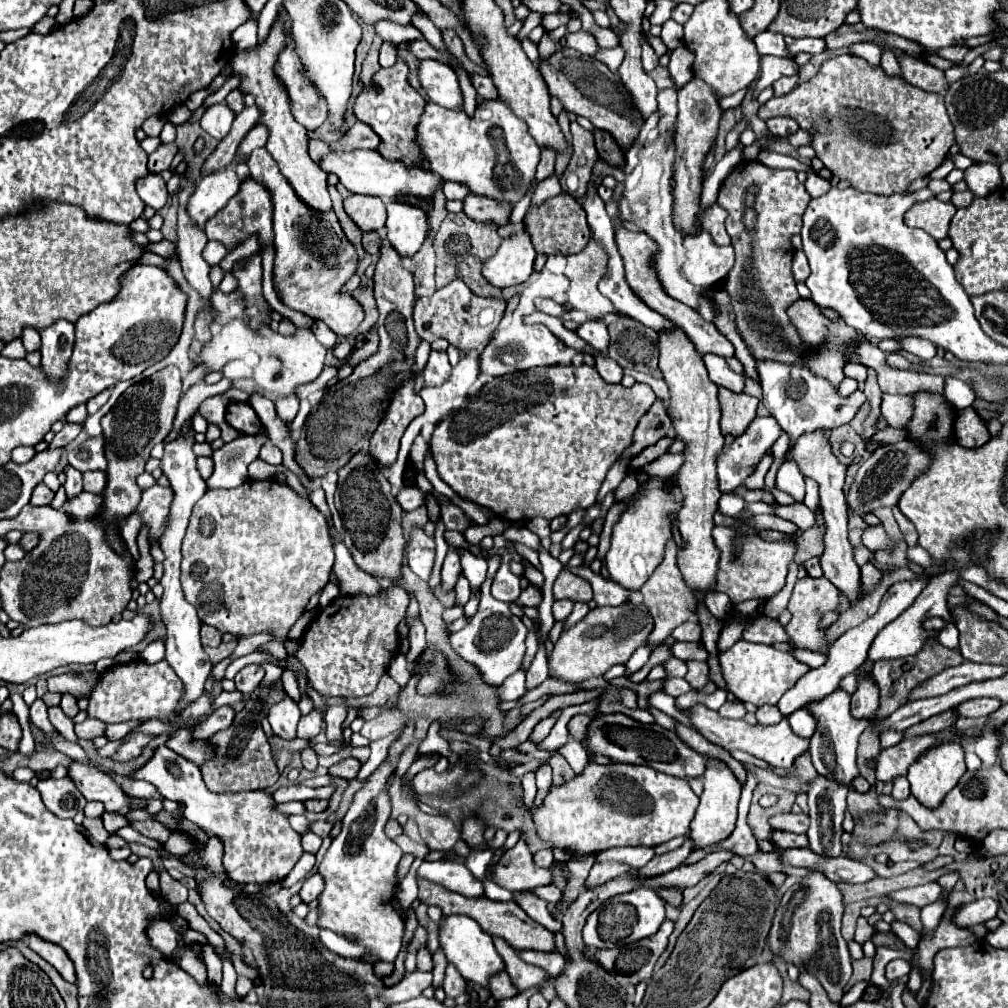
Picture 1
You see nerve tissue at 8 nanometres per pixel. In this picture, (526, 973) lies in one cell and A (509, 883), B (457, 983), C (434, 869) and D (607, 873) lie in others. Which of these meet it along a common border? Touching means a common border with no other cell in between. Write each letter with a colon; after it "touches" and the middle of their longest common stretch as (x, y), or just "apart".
A: apart
B: apart
C: apart
D: apart

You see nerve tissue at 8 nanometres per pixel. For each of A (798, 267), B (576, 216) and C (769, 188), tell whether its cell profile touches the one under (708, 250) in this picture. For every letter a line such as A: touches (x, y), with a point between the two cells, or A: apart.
A: apart
B: apart
C: touches (733, 263)

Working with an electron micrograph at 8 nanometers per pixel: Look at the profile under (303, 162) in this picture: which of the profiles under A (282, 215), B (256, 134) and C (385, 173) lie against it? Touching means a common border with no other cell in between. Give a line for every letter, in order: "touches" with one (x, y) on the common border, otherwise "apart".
A: touches (291, 186)
B: touches (268, 131)
C: touches (322, 170)

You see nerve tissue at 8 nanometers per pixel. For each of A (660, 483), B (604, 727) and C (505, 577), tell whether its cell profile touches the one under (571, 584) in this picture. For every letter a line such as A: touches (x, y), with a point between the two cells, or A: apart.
A: apart
B: apart
C: apart

